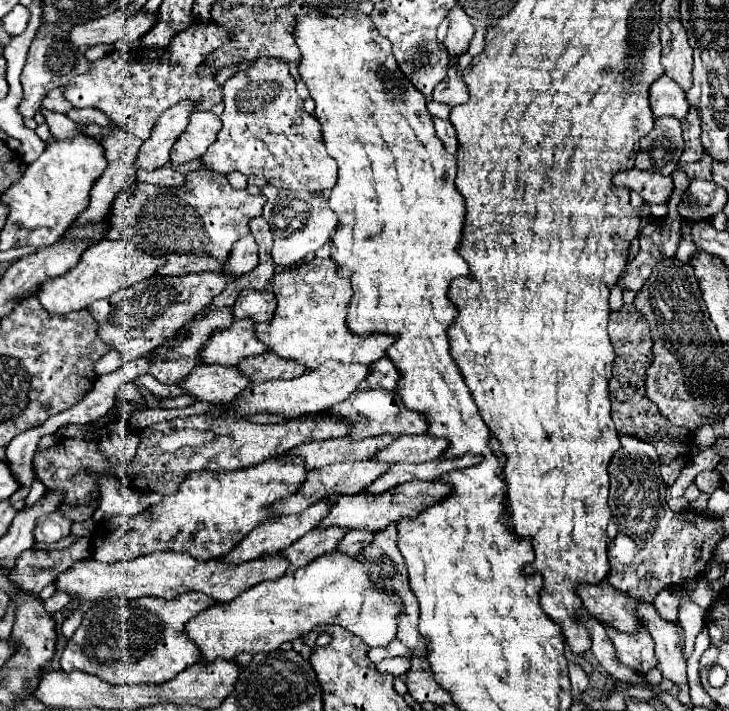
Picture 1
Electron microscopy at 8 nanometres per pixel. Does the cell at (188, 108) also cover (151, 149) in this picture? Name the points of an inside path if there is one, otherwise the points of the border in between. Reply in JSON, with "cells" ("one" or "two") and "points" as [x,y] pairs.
{"cells":"one","points":[[169,125]]}

